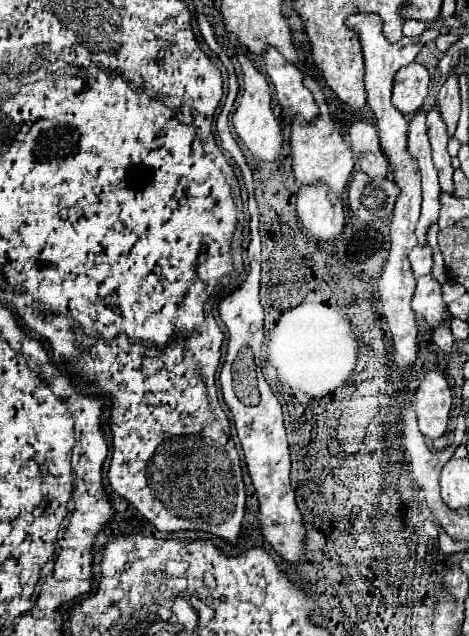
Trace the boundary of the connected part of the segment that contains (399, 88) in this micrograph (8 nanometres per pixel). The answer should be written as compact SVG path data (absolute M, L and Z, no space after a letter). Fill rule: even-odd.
M411 64L395 74L393 106L403 114L413 114L423 106L429 92L429 72L421 64Z

